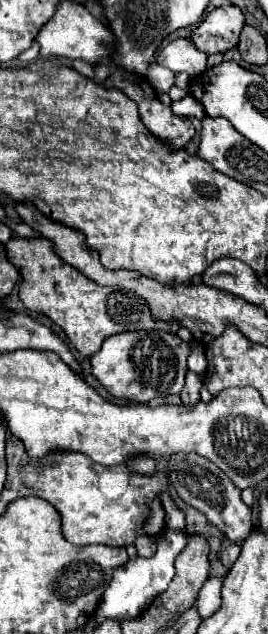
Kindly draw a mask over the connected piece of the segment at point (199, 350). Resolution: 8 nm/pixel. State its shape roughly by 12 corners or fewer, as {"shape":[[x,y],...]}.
{"shape":[[193,342],[189,356],[189,370],[203,374],[207,360],[203,346]]}

